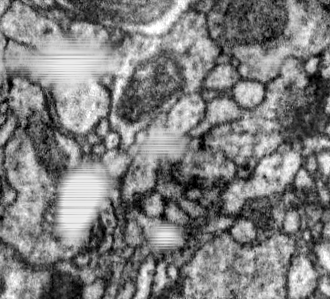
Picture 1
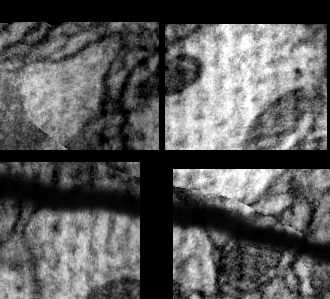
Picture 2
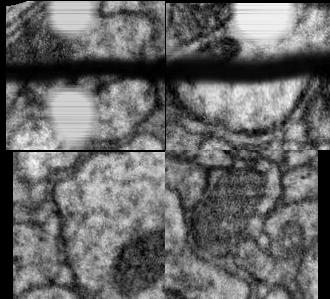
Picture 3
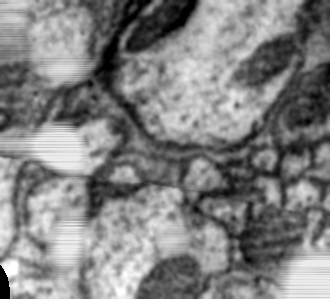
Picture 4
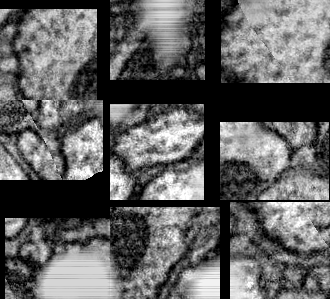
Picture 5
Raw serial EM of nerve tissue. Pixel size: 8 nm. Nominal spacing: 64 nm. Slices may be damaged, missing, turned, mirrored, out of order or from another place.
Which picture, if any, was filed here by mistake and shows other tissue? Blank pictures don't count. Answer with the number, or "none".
1

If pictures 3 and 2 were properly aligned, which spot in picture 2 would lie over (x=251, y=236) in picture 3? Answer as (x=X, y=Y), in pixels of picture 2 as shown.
(x=278, y=279)

